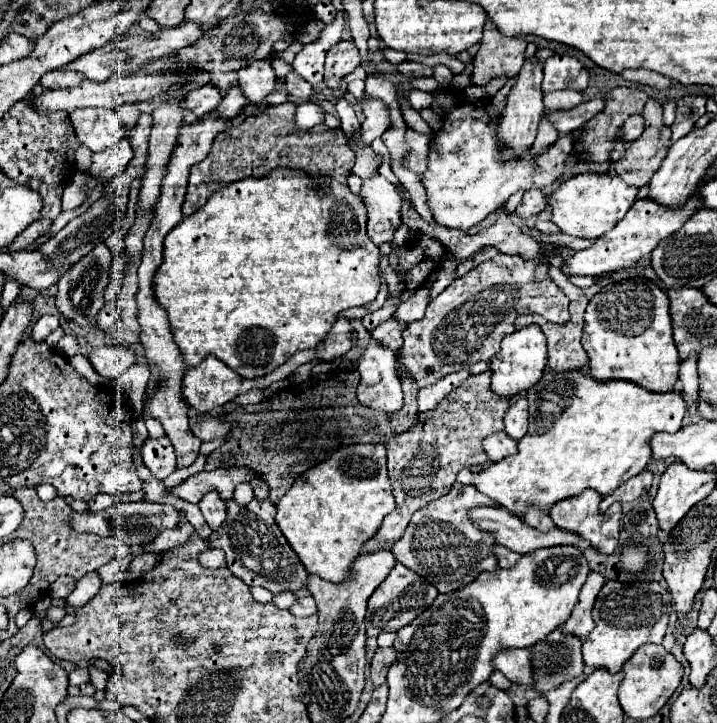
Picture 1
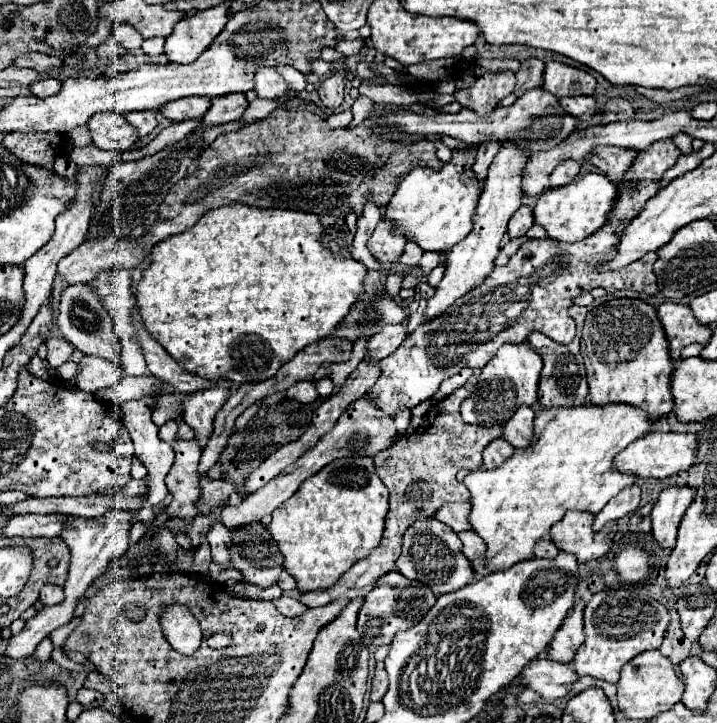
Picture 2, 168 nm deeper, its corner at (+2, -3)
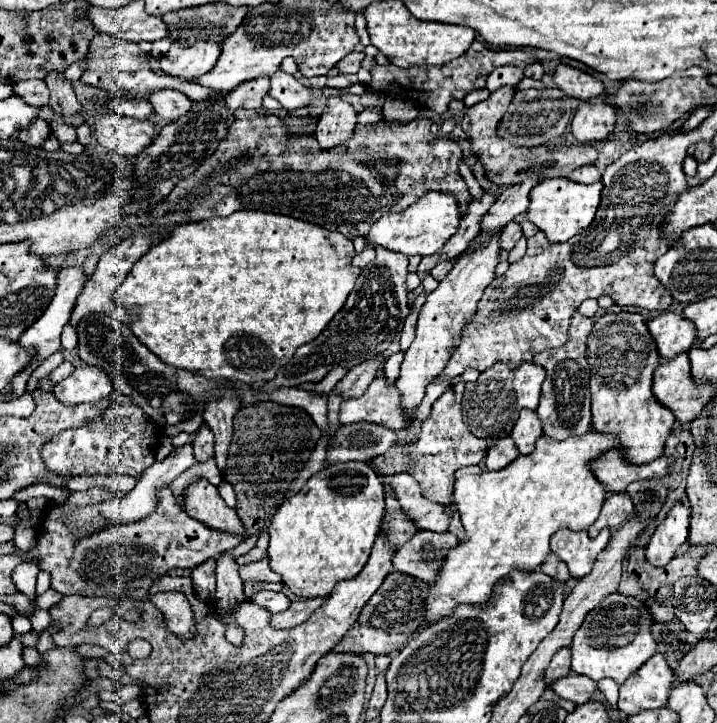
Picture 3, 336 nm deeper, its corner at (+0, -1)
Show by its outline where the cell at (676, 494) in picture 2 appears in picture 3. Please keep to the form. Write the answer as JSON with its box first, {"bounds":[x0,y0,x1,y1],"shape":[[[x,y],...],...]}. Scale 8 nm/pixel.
{"bounds":[646,502,690,566],"shape":[[[674,502],[646,546],[646,558],[652,566],[664,566],[674,558],[676,550],[688,538],[688,518],[690,508],[684,502]]]}

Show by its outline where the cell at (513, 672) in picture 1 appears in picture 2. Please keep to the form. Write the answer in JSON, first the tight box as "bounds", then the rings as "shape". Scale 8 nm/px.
{"bounds":[522,658,578,700],"shape":[[[546,658],[532,660],[522,672],[522,680],[528,688],[536,690],[544,700],[560,700],[572,692],[572,684],[578,680],[576,672],[566,664],[556,664]]]}

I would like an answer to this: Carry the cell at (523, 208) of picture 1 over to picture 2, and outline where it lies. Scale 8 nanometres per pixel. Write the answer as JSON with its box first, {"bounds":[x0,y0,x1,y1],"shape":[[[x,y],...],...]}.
{"bounds":[508,206,534,238],"shape":[[[522,206],[522,208],[518,208],[518,212],[508,222],[508,236],[510,238],[520,238],[532,228],[532,224],[534,224],[532,210],[528,206]]]}

